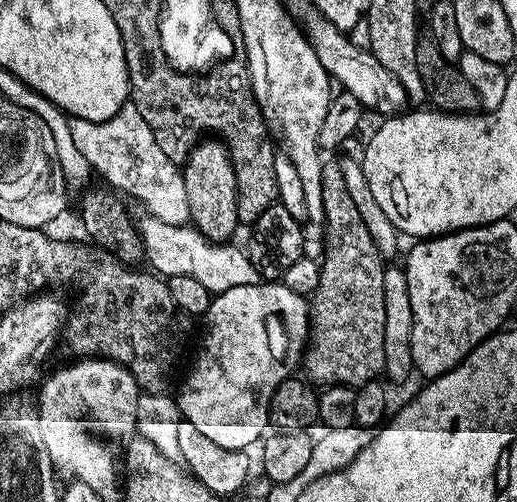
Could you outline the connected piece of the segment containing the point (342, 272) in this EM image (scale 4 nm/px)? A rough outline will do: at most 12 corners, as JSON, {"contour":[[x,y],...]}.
{"contour":[[324,162],[324,248],[301,367],[385,372],[385,260]]}

